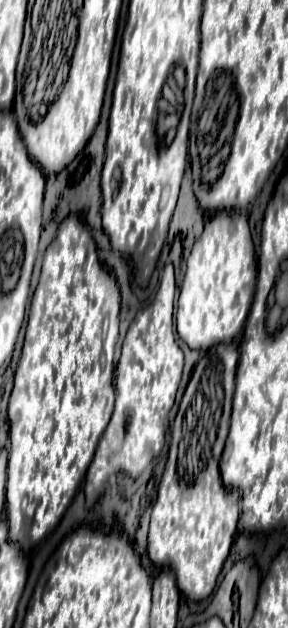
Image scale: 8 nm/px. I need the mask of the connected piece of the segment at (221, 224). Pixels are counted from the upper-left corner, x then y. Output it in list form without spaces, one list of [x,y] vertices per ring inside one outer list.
[[[216,213],[206,223],[188,259],[184,283],[180,287],[176,329],[190,349],[210,349],[218,343],[232,343],[244,329],[254,289],[256,255],[250,237],[248,219],[242,213]]]

